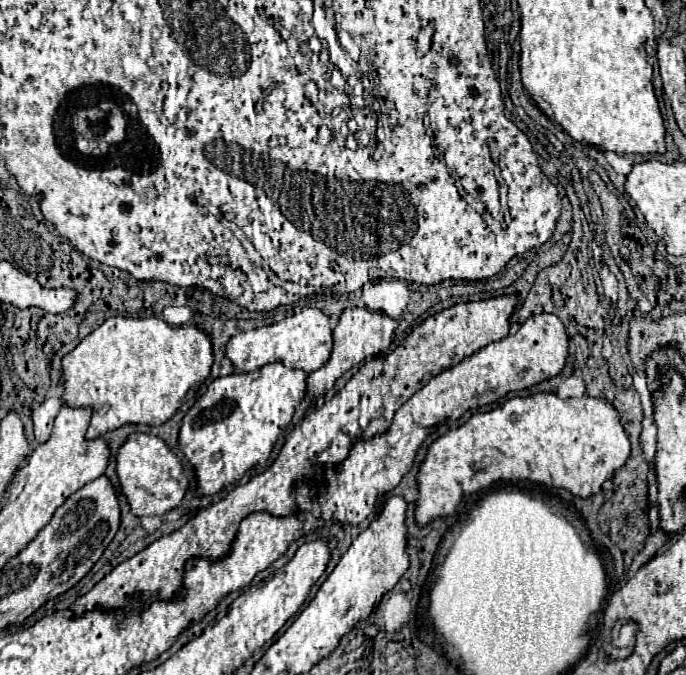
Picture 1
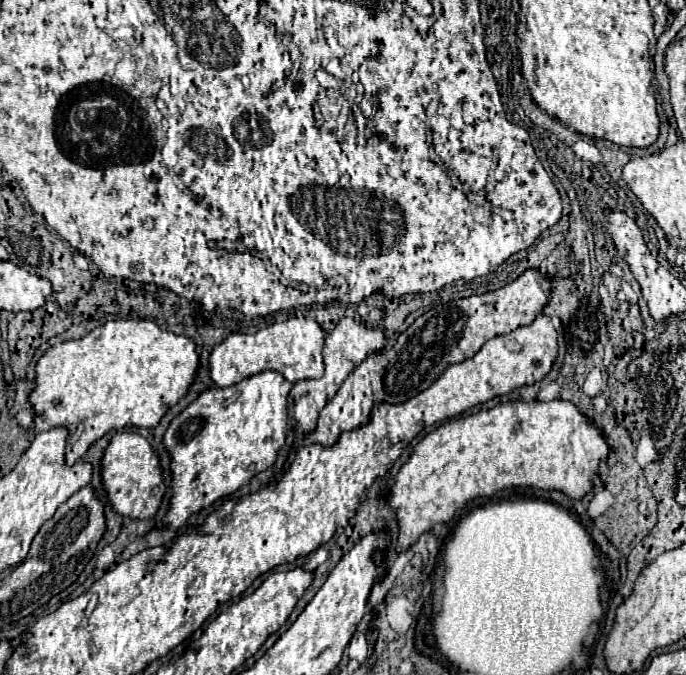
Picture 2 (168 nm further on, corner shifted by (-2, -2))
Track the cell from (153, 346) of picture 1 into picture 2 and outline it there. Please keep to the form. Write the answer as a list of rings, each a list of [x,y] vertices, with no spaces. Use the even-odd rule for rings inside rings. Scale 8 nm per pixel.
[[[107,321],[103,327],[93,329],[77,341],[63,341],[49,347],[35,365],[35,389],[29,393],[29,403],[35,411],[33,429],[35,433],[49,431],[55,427],[67,429],[65,463],[71,467],[89,449],[93,441],[113,429],[123,427],[155,427],[169,407],[187,393],[193,383],[199,357],[195,343],[189,337],[173,335],[171,331],[159,329],[153,321]]]

